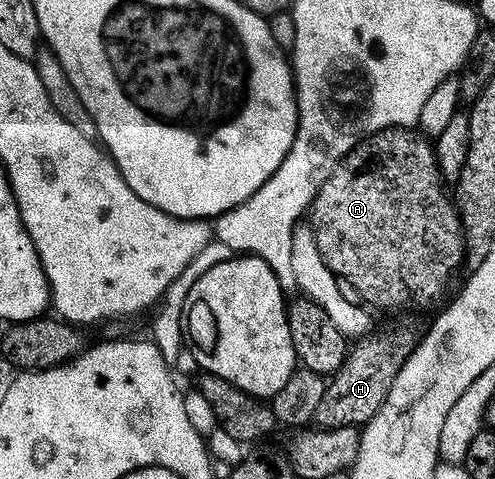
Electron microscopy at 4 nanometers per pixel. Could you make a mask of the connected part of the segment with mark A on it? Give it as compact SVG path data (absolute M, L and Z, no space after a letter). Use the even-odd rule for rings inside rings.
M409 127L381 129L378 133L373 133L368 139L362 141L360 145L356 145L349 154L338 161L335 181L336 177L337 189L326 187L319 190L317 200L311 209L312 217L314 216L311 235L319 247L319 255L323 255L323 263L327 263L327 267L336 277L347 279L359 291L364 304L374 310L376 310L375 308L405 309L408 305L429 305L432 301L439 300L444 295L445 288L448 287L449 280L453 277L453 272L460 267L461 260L465 257L465 237L467 238L467 233L463 228L463 218L450 190L449 193L445 190L447 182L441 176L441 169L437 165L434 142L424 133L414 131Z

